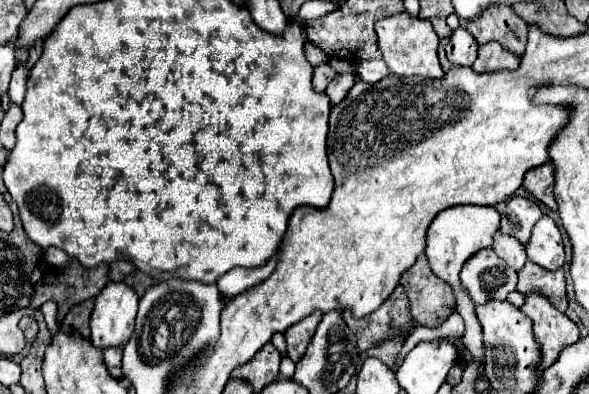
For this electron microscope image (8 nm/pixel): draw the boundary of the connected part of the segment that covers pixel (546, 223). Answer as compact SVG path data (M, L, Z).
M541 216L541 220L533 226L525 252L531 262L539 264L549 272L555 272L563 266L565 262L563 238L557 224L549 216Z

